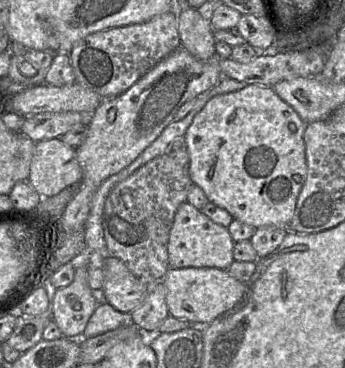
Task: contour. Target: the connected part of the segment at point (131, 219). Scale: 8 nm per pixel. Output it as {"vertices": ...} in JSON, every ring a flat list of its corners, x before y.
{"vertices":[[163,154,141,166,127,179,118,183,105,201,102,225,109,256,120,259,145,284,162,281,170,268,168,259,170,230,179,206,187,201,192,184,188,166,182,166,167,154]]}

